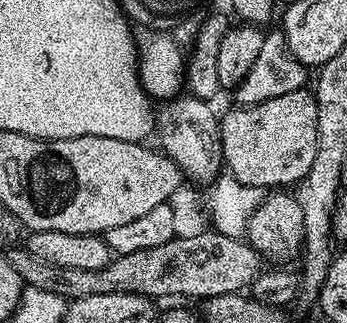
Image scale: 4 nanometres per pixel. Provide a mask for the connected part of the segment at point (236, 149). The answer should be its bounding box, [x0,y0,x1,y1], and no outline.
[220,89,317,189]

